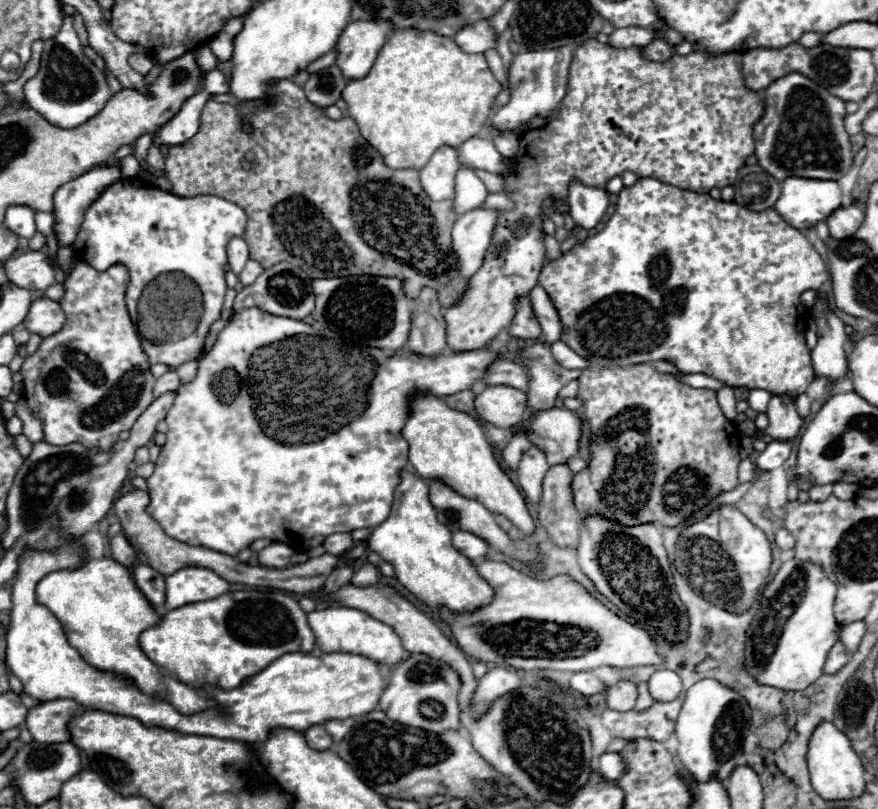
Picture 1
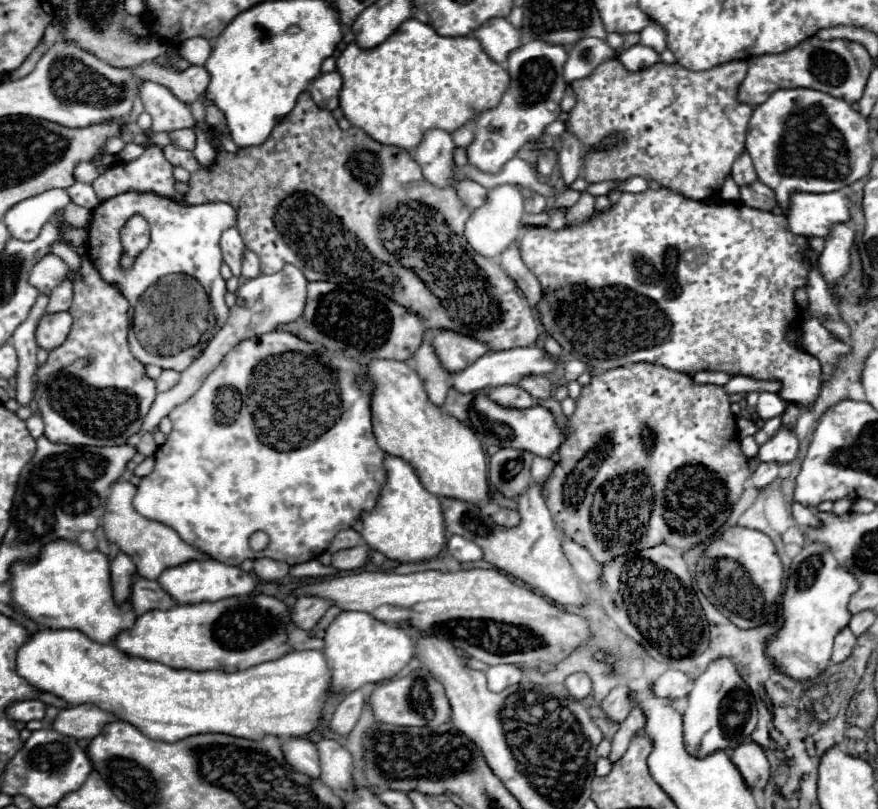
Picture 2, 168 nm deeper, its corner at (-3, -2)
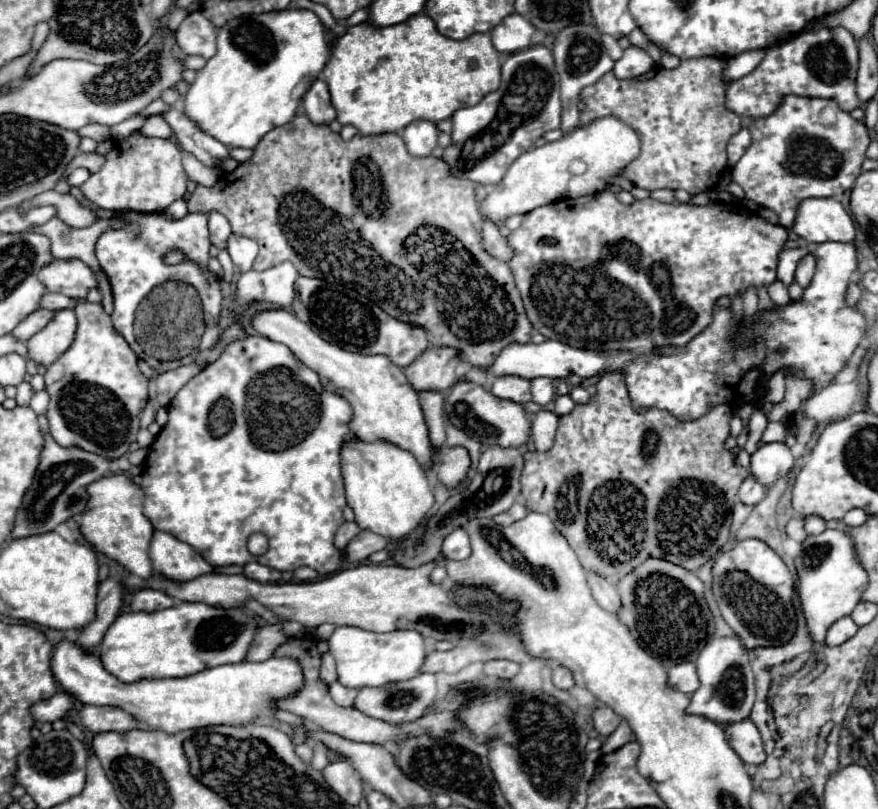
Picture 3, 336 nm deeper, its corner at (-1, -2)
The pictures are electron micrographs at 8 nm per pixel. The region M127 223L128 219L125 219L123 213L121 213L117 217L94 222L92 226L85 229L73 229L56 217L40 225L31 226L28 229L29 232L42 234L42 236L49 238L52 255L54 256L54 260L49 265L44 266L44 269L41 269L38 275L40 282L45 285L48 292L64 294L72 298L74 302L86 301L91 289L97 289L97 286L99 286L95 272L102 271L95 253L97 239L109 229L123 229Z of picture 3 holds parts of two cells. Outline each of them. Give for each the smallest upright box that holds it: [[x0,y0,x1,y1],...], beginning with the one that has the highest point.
[[28,213,128,272],[38,260,99,302]]

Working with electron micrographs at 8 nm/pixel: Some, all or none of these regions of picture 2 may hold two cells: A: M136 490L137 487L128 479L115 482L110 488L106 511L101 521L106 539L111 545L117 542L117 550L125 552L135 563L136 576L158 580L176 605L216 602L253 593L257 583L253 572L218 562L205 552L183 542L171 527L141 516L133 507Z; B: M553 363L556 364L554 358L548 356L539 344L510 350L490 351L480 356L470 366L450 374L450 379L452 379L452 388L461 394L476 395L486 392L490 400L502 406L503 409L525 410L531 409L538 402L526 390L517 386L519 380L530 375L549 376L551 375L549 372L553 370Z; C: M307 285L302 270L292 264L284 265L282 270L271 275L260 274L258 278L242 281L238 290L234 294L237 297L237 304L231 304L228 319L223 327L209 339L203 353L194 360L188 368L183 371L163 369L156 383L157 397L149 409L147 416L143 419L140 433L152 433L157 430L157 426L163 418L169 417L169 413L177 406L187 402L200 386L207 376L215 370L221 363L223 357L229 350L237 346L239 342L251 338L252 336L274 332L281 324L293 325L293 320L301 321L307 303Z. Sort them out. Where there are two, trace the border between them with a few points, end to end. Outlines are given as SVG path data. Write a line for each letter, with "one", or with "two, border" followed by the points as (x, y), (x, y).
A: two, border (209, 557), (206, 559), (194, 559), (173, 567), (167, 567), (158, 576), (158, 579)
B: two, border (516, 385), (497, 385), (491, 387), (486, 392)
C: two, border (180, 371), (179, 379), (174, 385), (165, 391), (158, 392)

